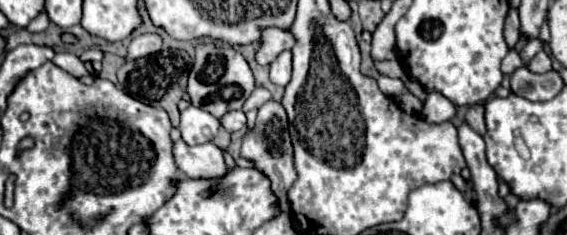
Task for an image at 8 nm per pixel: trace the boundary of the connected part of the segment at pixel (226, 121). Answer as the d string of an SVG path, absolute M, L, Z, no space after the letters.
M229 111L229 113L225 113L219 121L221 121L221 125L223 125L229 133L235 133L235 131L239 131L239 129L245 127L245 113L243 113L243 111Z

